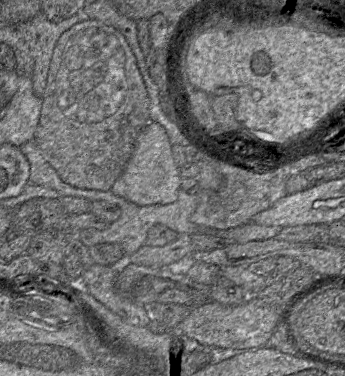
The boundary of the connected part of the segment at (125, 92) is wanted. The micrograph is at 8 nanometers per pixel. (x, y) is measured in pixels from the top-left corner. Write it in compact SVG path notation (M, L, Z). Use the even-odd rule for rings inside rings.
M96 19L78 23L64 32L54 48L34 137L43 157L60 178L76 188L109 191L122 174L139 134L150 122L149 94L123 34Z

